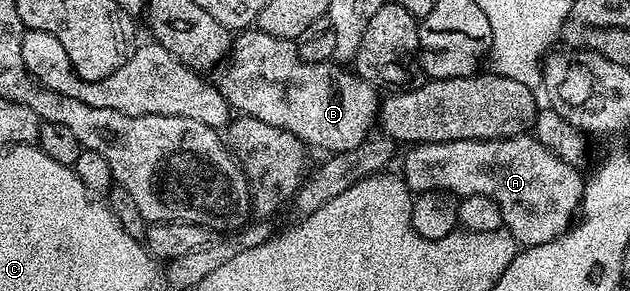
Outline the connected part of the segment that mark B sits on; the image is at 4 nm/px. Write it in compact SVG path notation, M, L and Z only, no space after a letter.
M245 30L240 33L241 36L232 41L231 51L227 57L227 63L224 65L225 73L222 74L221 80L219 79L219 87L222 94L225 96L225 101L228 102L230 109L241 111L240 115L245 118L252 118L259 122L267 122L267 126L275 126L276 128L283 129L284 132L295 134L306 146L310 149L322 148L325 154L332 154L334 152L346 152L355 146L359 146L363 141L370 139L371 133L369 132L379 120L379 92L374 85L368 84L367 81L361 79L356 71L349 70L344 72L342 65L337 62L330 62L328 64L308 64L299 58L297 53L297 45L294 41L284 40L283 38L275 38L275 34L267 34L260 30Z

